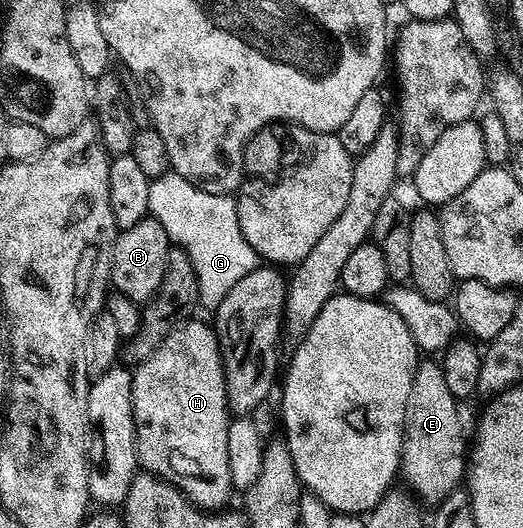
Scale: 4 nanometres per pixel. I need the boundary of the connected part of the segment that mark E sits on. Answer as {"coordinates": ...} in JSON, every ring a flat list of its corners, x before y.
{"coordinates":[[419,361,412,380,412,392,408,392,406,435,402,441,400,470,404,478,406,474,411,482,409,485,423,499,431,498,434,504,457,489,461,483,458,481,461,478,463,481,468,470,468,442,466,446,466,434,462,431,462,414,458,406,459,399,448,392,441,365,437,361]]}

